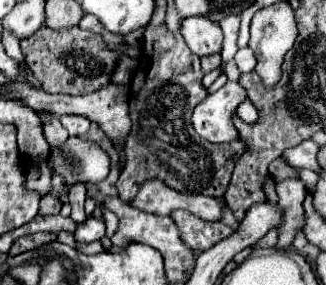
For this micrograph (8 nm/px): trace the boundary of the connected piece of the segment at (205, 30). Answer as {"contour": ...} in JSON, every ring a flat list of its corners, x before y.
{"contour":[[200,16,184,18,182,36,190,46,190,50,198,56,206,56,222,50,222,30,212,20,206,20]]}

